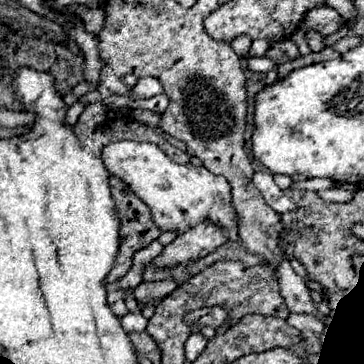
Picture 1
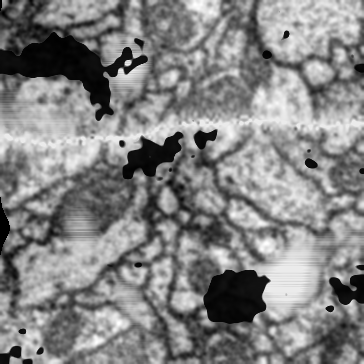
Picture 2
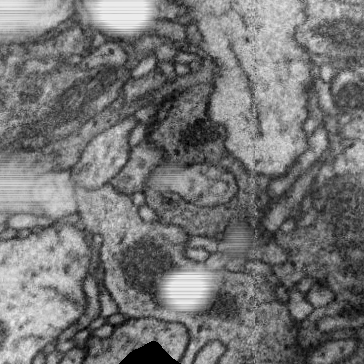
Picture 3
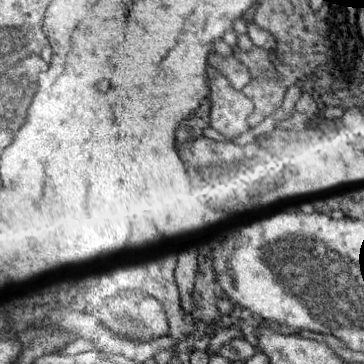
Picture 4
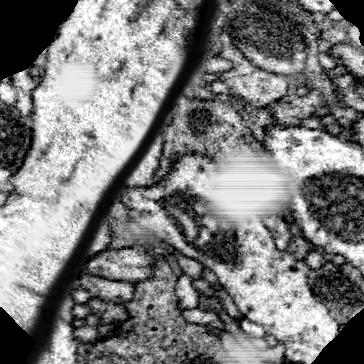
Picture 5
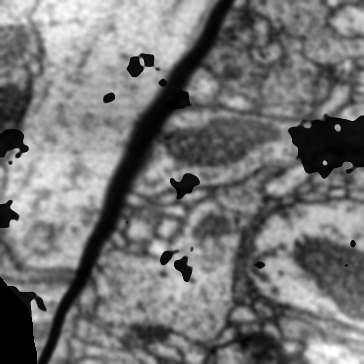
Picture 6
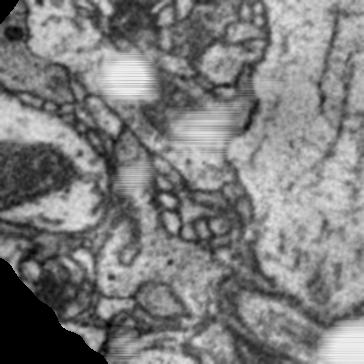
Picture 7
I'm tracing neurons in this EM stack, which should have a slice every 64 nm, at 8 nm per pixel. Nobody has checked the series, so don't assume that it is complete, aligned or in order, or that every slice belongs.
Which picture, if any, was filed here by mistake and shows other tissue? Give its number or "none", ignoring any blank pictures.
2

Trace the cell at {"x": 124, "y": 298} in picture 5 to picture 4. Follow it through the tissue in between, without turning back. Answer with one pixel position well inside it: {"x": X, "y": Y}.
{"x": 231, "y": 68}

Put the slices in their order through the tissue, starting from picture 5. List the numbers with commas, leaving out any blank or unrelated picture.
5, 4, 7, 6, 1, 3

